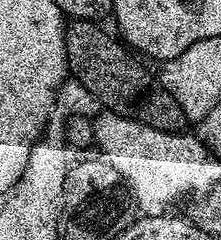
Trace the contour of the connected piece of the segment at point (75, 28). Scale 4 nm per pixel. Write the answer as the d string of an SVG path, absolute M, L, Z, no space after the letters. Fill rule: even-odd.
M73 19L65 28L68 74L82 83L106 111L133 118L157 130L180 132L183 114L175 97L140 63L120 38L108 35L96 22Z

